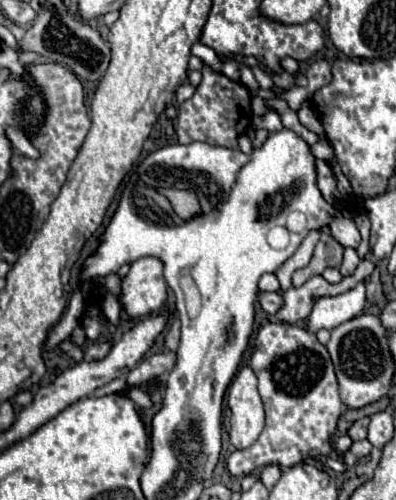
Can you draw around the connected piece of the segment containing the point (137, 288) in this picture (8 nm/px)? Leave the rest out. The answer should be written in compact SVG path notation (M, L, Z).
M143 257L131 263L129 273L121 281L119 303L133 319L161 311L165 307L167 285L159 259Z

